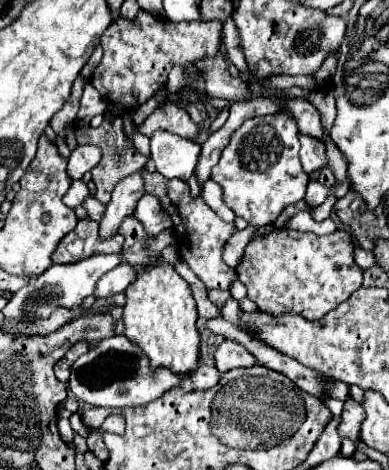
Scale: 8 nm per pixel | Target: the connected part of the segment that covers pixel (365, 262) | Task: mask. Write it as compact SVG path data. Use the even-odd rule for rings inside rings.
M357 246L357 248L355 248L355 264L361 266L363 270L365 270L365 268L371 268L371 266L373 266L373 252L367 252L367 250L363 250L361 246Z

